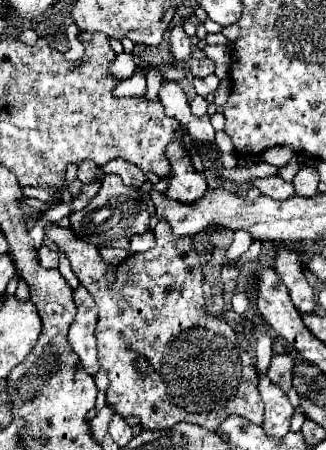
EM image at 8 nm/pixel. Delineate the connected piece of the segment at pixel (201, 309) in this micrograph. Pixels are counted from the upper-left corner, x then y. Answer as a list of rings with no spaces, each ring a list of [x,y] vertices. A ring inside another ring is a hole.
[[[159,222],[155,226],[157,244],[141,254],[133,254],[131,258],[119,262],[117,266],[107,264],[99,248],[85,240],[79,240],[69,228],[59,228],[55,224],[47,226],[47,236],[67,254],[73,272],[79,282],[89,290],[99,306],[99,322],[97,322],[97,342],[99,342],[99,364],[109,376],[109,388],[105,392],[107,406],[123,416],[137,416],[143,428],[171,428],[181,420],[199,424],[203,428],[215,430],[227,416],[237,414],[253,424],[263,422],[263,402],[257,392],[257,368],[251,356],[245,350],[239,350],[233,328],[223,320],[209,316],[205,310],[203,298],[203,270],[199,256],[193,248],[191,238],[175,238],[169,230],[167,222]],[[115,270],[115,282],[107,284],[105,274]],[[137,356],[147,356],[151,360],[151,372],[141,378],[135,370],[133,360]]]

